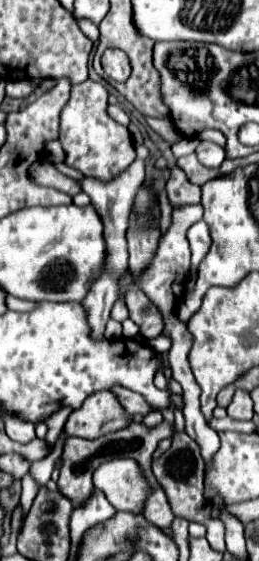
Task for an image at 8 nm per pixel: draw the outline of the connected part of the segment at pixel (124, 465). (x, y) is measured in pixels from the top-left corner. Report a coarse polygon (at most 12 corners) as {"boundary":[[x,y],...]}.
{"boundary":[[133,459],[101,463],[93,485],[141,513],[149,487]]}

